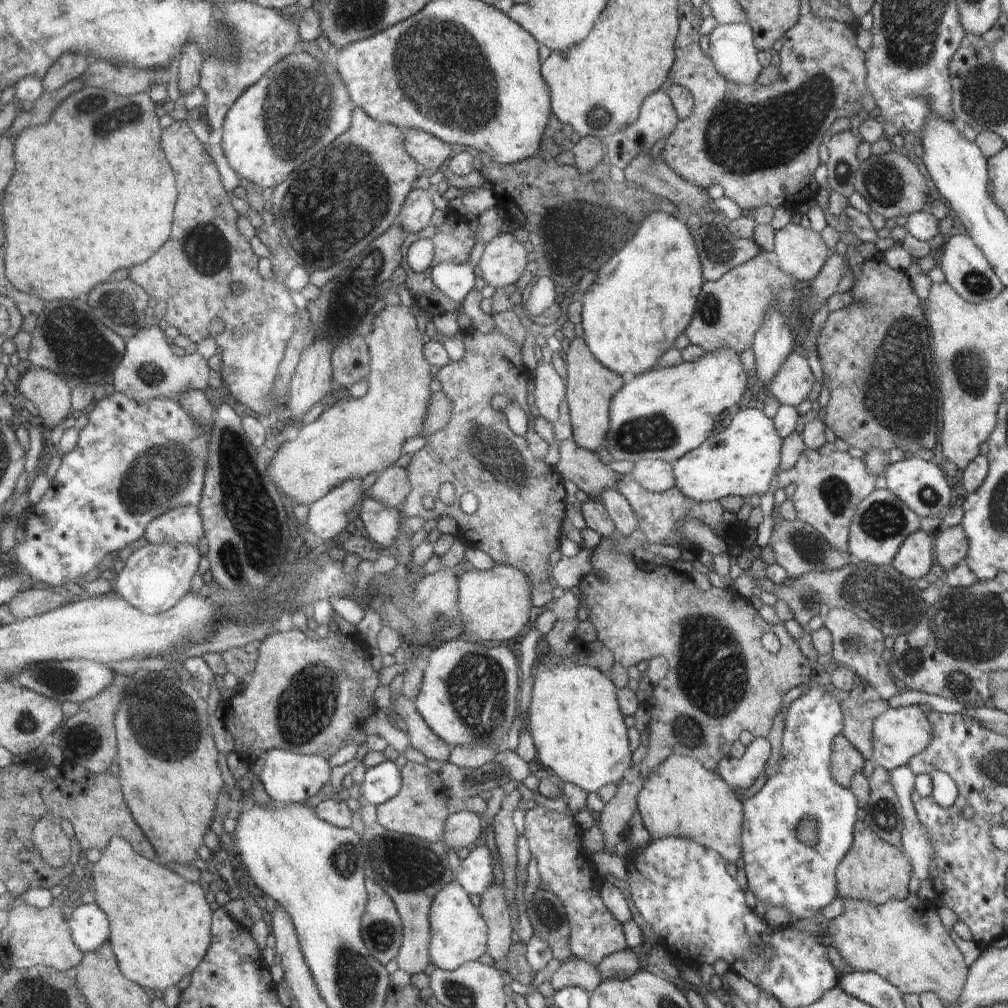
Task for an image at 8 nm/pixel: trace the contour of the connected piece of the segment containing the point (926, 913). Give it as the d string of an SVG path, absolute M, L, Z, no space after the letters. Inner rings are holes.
M910 894L904 900L872 904L868 900L842 899L844 912L828 924L832 945L844 960L844 970L872 972L904 993L934 992L946 1006L954 1006L964 990L968 968L960 950L946 932L934 900Z

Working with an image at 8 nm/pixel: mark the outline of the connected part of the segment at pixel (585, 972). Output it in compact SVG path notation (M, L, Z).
M578 957L567 960L558 970L547 974L546 977L552 985L552 990L558 992L566 987L580 987L584 990L594 990L602 984L599 967L580 960Z

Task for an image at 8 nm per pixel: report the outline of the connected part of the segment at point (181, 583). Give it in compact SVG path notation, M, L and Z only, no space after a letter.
M164 541L160 544L150 544L137 549L127 560L123 571L113 582L114 591L150 614L166 612L183 601L192 588L192 580L200 570L202 552L194 544Z

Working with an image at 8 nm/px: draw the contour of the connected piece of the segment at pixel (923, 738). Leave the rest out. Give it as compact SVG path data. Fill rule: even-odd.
M919 705L908 707L890 708L882 712L872 722L872 756L868 758L864 766L864 776L868 778L876 766L882 766L886 770L894 770L899 766L906 766L910 758L924 752L924 748L930 744L930 738L934 736L931 722L928 722L927 715L922 712Z

